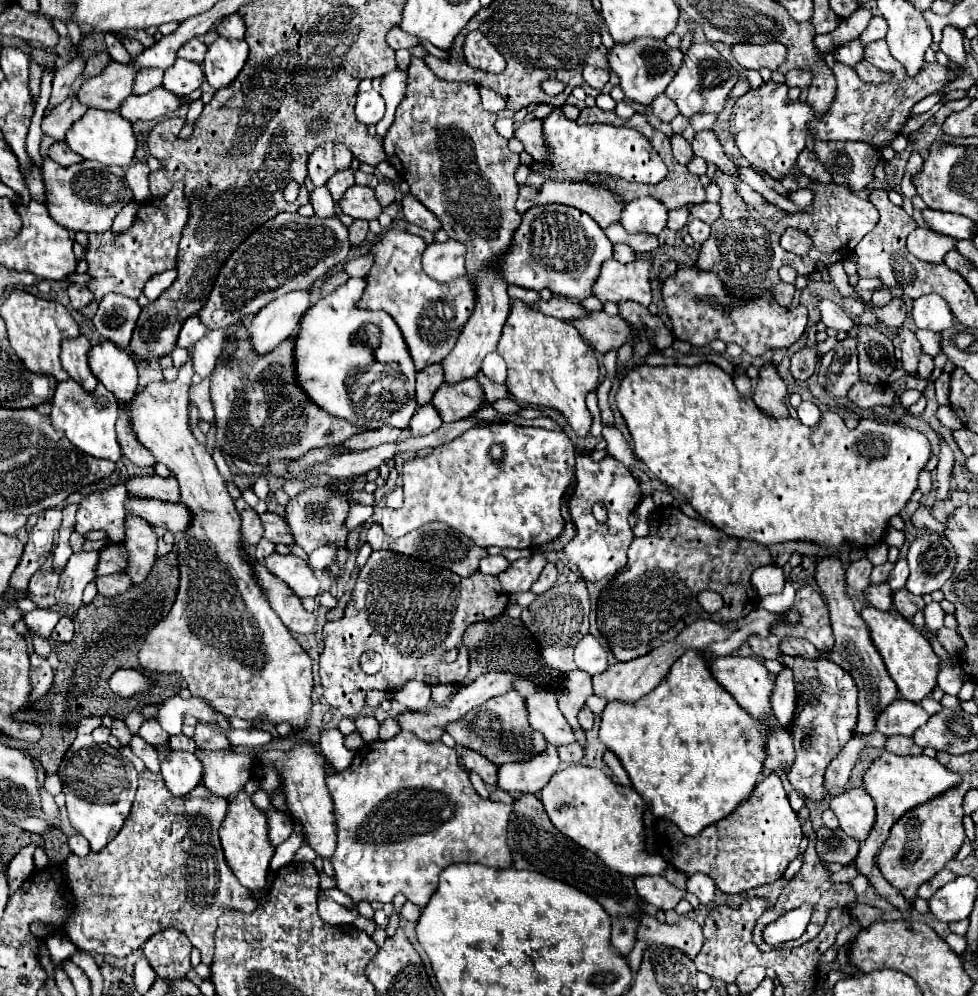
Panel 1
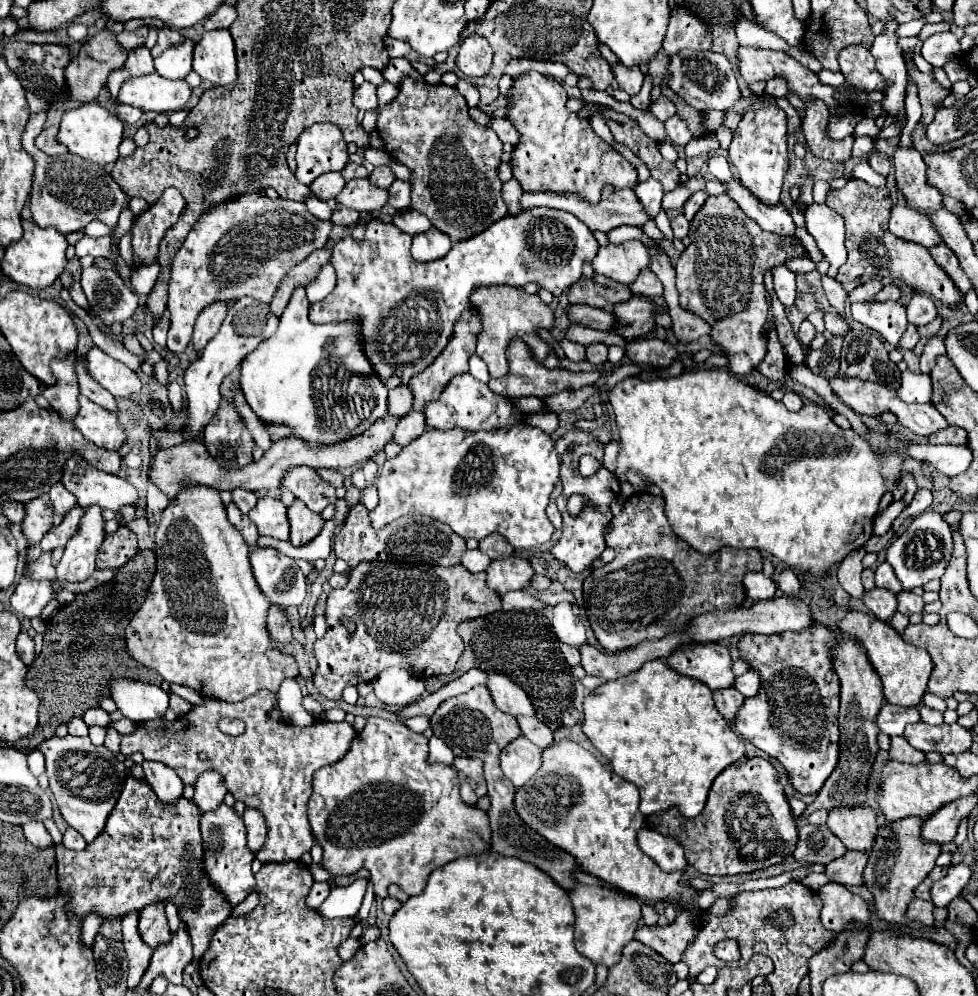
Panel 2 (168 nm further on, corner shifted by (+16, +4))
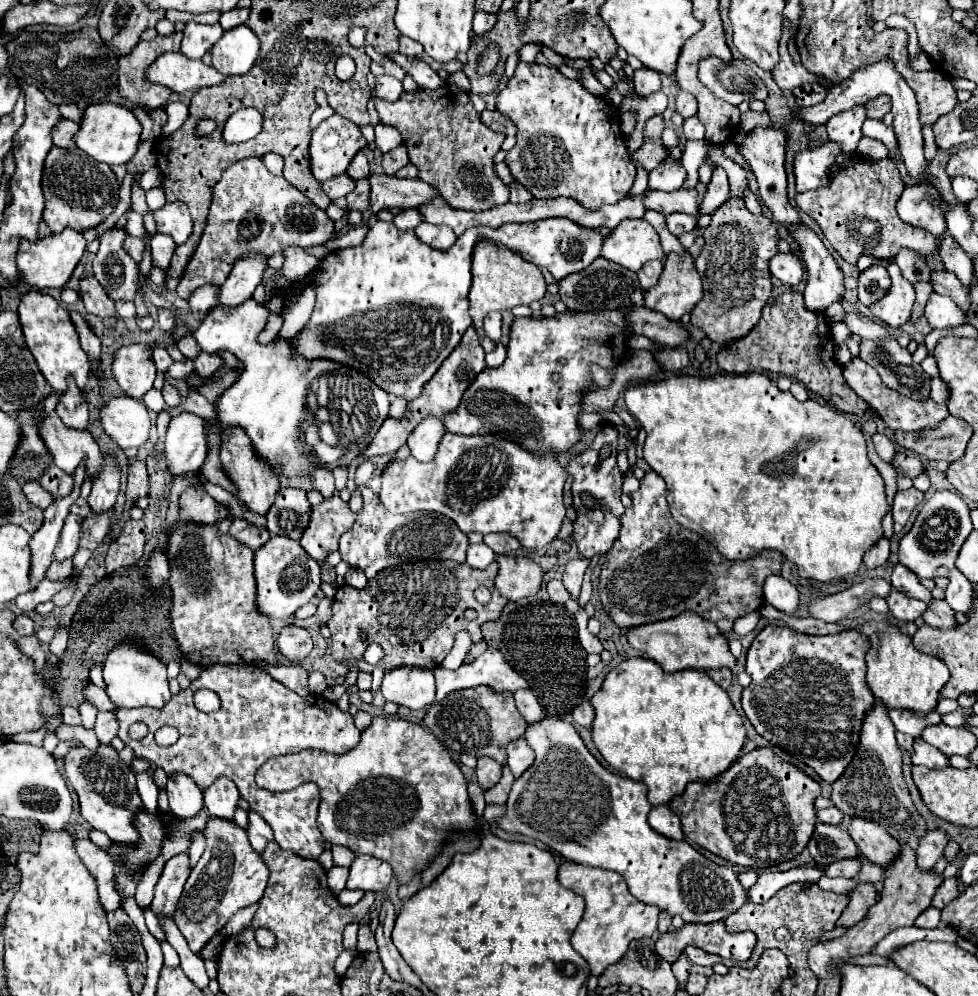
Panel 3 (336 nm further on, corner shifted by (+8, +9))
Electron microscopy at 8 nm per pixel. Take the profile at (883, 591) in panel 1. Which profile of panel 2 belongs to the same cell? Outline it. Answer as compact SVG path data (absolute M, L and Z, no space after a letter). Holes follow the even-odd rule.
M872 589L872 591L866 591L864 595L864 605L880 619L880 621L890 621L896 613L896 595L886 591L886 589Z

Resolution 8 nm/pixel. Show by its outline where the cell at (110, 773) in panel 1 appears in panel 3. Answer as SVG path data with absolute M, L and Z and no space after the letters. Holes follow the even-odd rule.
M100 744L94 752L86 746L74 746L64 756L66 778L80 800L82 818L96 830L104 832L110 840L116 842L136 842L138 834L132 826L136 812L142 808L142 800L136 790L134 772L128 764L124 764L118 752L110 744Z

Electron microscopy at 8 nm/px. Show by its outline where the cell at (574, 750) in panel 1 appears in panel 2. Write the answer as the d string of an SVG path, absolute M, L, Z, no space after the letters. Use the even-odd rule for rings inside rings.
M516 717L518 719L518 725L520 725L520 731L526 739L530 739L532 743L536 743L540 749L546 749L554 737L552 737L552 731L542 723L538 721L536 717Z

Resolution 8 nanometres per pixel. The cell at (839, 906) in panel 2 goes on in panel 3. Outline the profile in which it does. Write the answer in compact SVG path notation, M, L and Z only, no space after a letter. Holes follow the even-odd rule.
M822 876L818 880L818 886L822 890L830 890L830 892L838 892L838 894L850 894L854 888L856 888L856 880L848 880L848 878L828 878L828 876Z

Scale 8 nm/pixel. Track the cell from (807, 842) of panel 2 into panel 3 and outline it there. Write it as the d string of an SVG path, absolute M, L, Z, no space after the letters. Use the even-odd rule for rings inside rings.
M824 822L816 824L816 830L808 842L808 852L814 862L830 864L840 858L852 858L858 854L858 848L850 834L840 826L830 826Z

